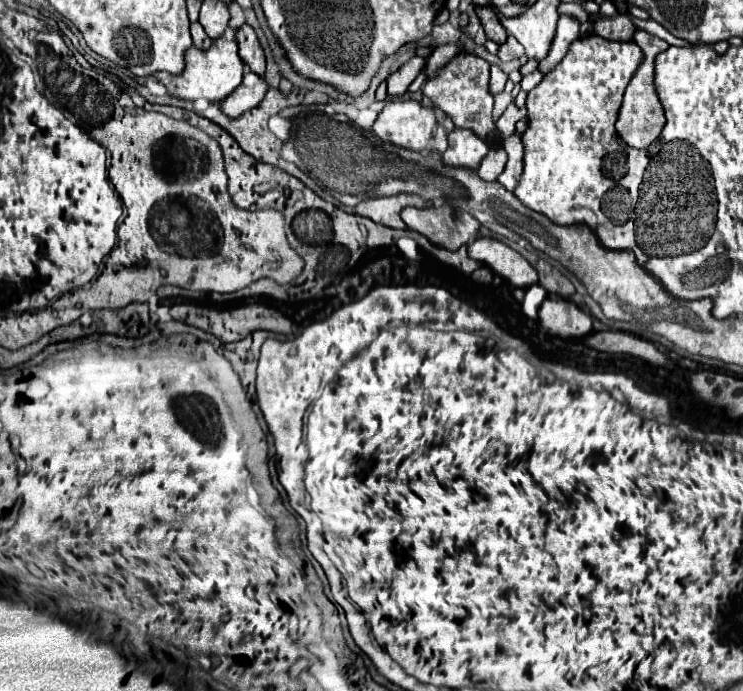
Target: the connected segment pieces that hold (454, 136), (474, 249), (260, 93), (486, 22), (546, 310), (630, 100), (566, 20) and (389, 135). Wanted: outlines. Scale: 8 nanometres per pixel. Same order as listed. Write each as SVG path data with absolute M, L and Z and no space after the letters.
M461 128L449 134L449 148L447 152L443 152L441 160L445 166L475 170L487 152L489 152L489 146L485 146L481 138L477 138L471 130Z
M481 236L467 246L469 258L483 262L493 270L493 274L501 276L515 288L529 288L537 284L537 270L513 248L503 244L497 238Z
M249 72L243 76L243 82L237 86L237 90L221 102L221 112L227 118L239 118L247 110L255 108L265 96L265 92L267 92L265 78L257 78L257 74Z
M477 8L477 16L481 18L481 24L489 40L493 40L495 44L503 44L507 40L507 32L503 30L497 14L491 8Z
M547 298L539 308L541 326L559 338L583 338L591 334L591 316L563 298Z
M643 60L641 68L637 70L637 74L633 76L633 80L629 82L629 86L625 90L623 106L619 110L619 120L617 120L617 132L619 132L621 140L631 148L647 148L649 144L653 144L659 138L659 134L665 126L665 112L663 112L663 106L657 96L653 80L655 80L653 62Z
M561 16L559 18L559 26L557 26L557 34L553 38L553 44L551 44L551 50L549 54L539 62L537 70L541 70L541 74L547 74L551 72L567 54L569 46L573 40L577 40L581 34L579 34L579 22L571 16Z
M389 100L373 124L373 134L383 144L427 152L437 128L435 110L413 100Z

